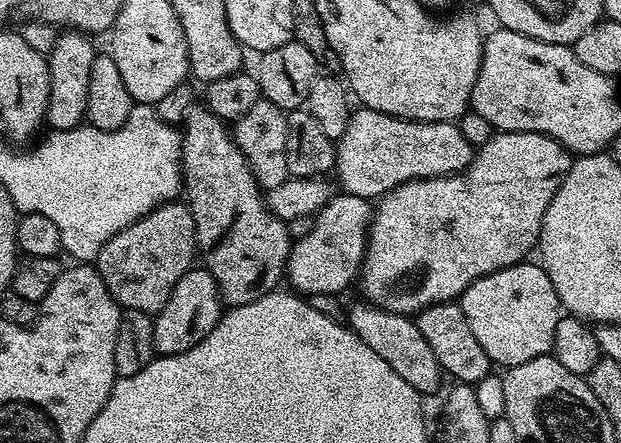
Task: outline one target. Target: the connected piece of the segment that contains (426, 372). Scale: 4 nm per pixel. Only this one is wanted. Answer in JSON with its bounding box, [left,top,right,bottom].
[347,301,443,397]

